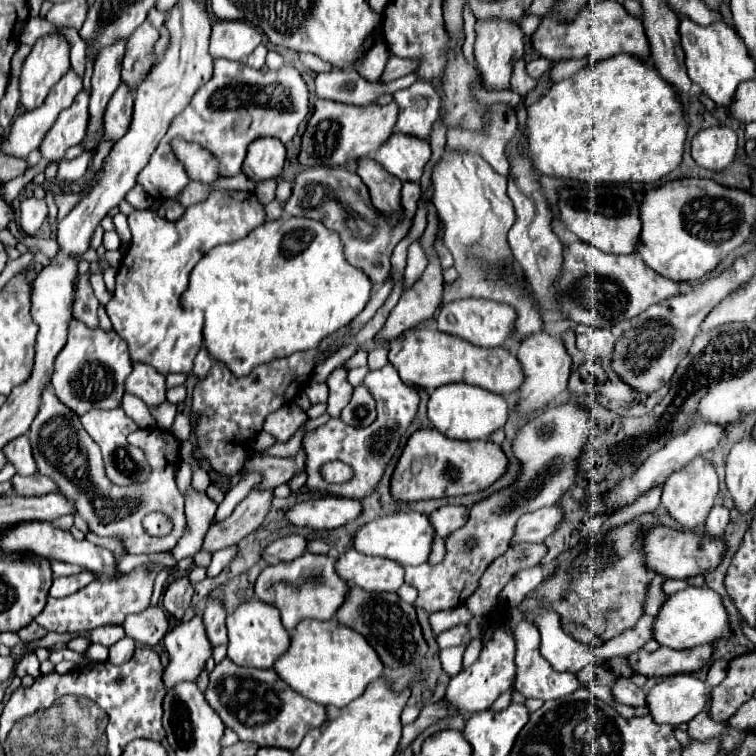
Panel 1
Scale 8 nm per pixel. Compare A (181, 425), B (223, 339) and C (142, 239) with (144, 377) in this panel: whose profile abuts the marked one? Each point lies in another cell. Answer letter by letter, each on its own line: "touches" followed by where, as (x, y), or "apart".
A: apart
B: apart
C: touches (150, 365)

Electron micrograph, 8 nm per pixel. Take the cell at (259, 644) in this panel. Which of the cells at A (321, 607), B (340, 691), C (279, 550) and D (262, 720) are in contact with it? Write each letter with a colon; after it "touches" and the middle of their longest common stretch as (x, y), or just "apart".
A: touches (278, 611)
B: touches (284, 652)
C: apart
D: touches (246, 666)

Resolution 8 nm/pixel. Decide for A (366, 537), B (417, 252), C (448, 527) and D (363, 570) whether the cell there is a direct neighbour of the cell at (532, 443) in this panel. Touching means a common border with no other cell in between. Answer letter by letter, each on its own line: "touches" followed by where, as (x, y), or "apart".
A: touches (416, 565)
B: apart
C: touches (461, 527)
D: touches (403, 574)

